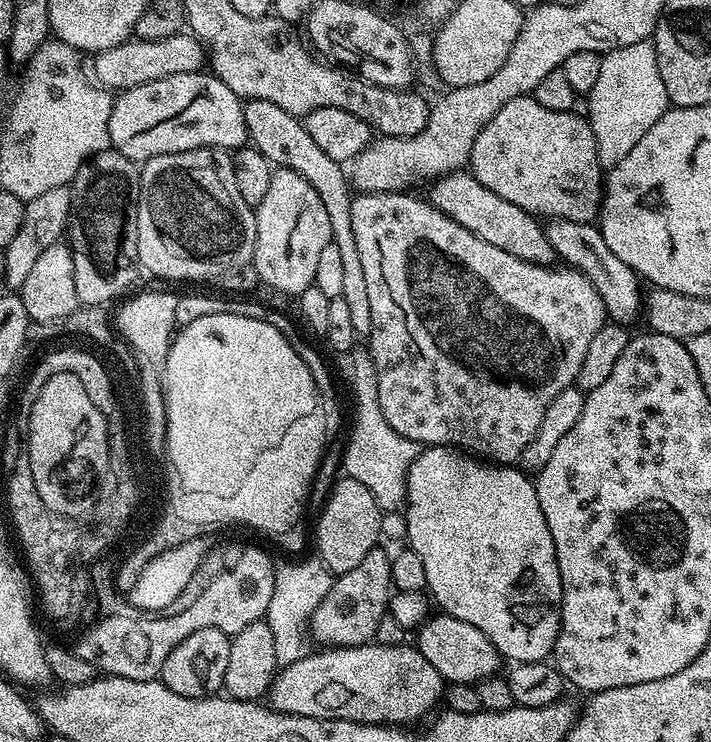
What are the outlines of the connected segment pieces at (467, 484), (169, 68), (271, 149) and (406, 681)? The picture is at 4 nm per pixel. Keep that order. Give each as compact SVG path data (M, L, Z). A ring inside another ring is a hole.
M428 446L418 454L407 472L408 540L407 543L416 551L418 558L426 566L427 591L432 592L431 599L441 613L458 618L462 622L470 622L470 626L478 626L490 642L494 642L505 661L525 664L548 660L552 648L556 645L560 629L560 607L562 606L562 578L558 570L558 558L554 550L554 538L550 538L550 526L546 526L546 518L542 514L542 506L538 506L538 494L535 483L519 467L497 466L492 462L481 462L473 458L467 451L451 446Z
M182 31L174 34L174 38L161 38L158 42L129 38L110 50L95 53L93 60L96 60L91 68L95 83L109 90L123 90L154 82L158 78L170 78L170 74L199 72L205 67L206 53L195 36Z
M261 100L243 101L246 130L251 147L256 148L276 168L294 170L310 186L314 186L314 194L322 198L322 207L326 210L326 218L330 218L332 244L338 251L344 270L344 284L340 297L346 302L350 313L350 323L354 325L357 338L367 338L372 329L370 322L370 297L366 295L366 273L362 270L362 257L358 255L358 242L354 242L354 230L350 218L350 206L353 193L350 191L350 176L345 165L331 160L317 145L310 134L306 134L301 117L286 114L282 106L274 106L274 102Z
M369 642L359 644L356 648L328 646L323 650L316 651L290 666L279 669L266 697L267 703L273 710L310 718L326 718L327 720L412 726L415 725L412 724L415 720L422 719L435 704L441 703L446 681L440 677L438 670L434 670L434 666L430 666L430 662L426 662L426 658L422 658L420 649L411 643L382 646L375 642Z

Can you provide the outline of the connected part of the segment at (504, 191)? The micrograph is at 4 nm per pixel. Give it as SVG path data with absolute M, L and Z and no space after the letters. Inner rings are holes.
M532 94L519 96L510 102L506 102L502 106L502 110L498 110L498 114L494 114L494 118L490 118L490 122L486 122L482 134L478 134L478 138L474 142L474 150L470 161L472 175L478 178L478 182L482 182L482 186L486 186L486 190L492 190L494 194L498 194L498 198L506 198L506 202L514 202L514 206L522 206L522 210L532 213L537 218L593 223L599 217L602 203L602 169L598 158L598 150L596 149L594 130L588 125L587 119L583 115L576 115L575 111L546 110L546 106L542 106L542 102L538 102L535 95Z

